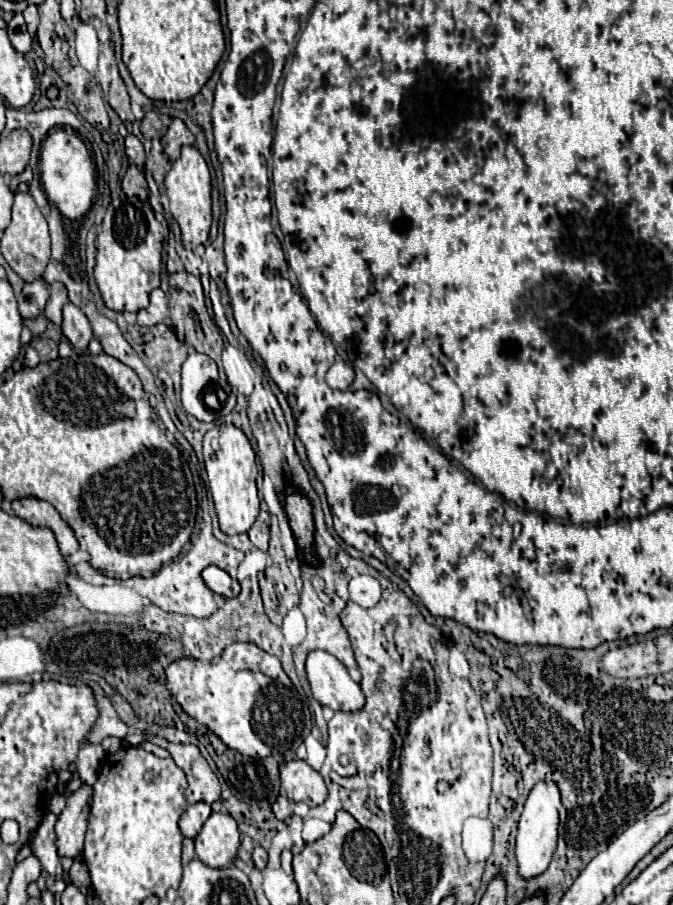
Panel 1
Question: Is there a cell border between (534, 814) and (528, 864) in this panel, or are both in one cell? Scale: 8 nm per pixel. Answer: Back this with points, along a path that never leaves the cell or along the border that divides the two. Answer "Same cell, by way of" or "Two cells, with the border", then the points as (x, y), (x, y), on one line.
Same cell, by way of (532, 839)

